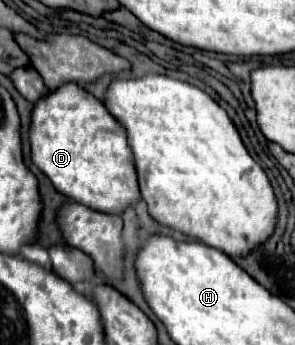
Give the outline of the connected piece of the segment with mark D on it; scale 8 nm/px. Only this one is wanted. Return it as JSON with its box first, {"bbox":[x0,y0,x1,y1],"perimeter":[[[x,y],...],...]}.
{"bbox":[29,84,141,214],"perimeter":[[[65,84],[35,104],[29,140],[33,162],[49,176],[53,186],[71,200],[109,214],[123,214],[129,206],[141,200],[135,162],[131,162],[131,148],[127,146],[127,132],[119,126],[119,122],[115,122],[115,118],[111,118],[111,112],[107,112],[101,100],[85,92],[81,86]]]}

